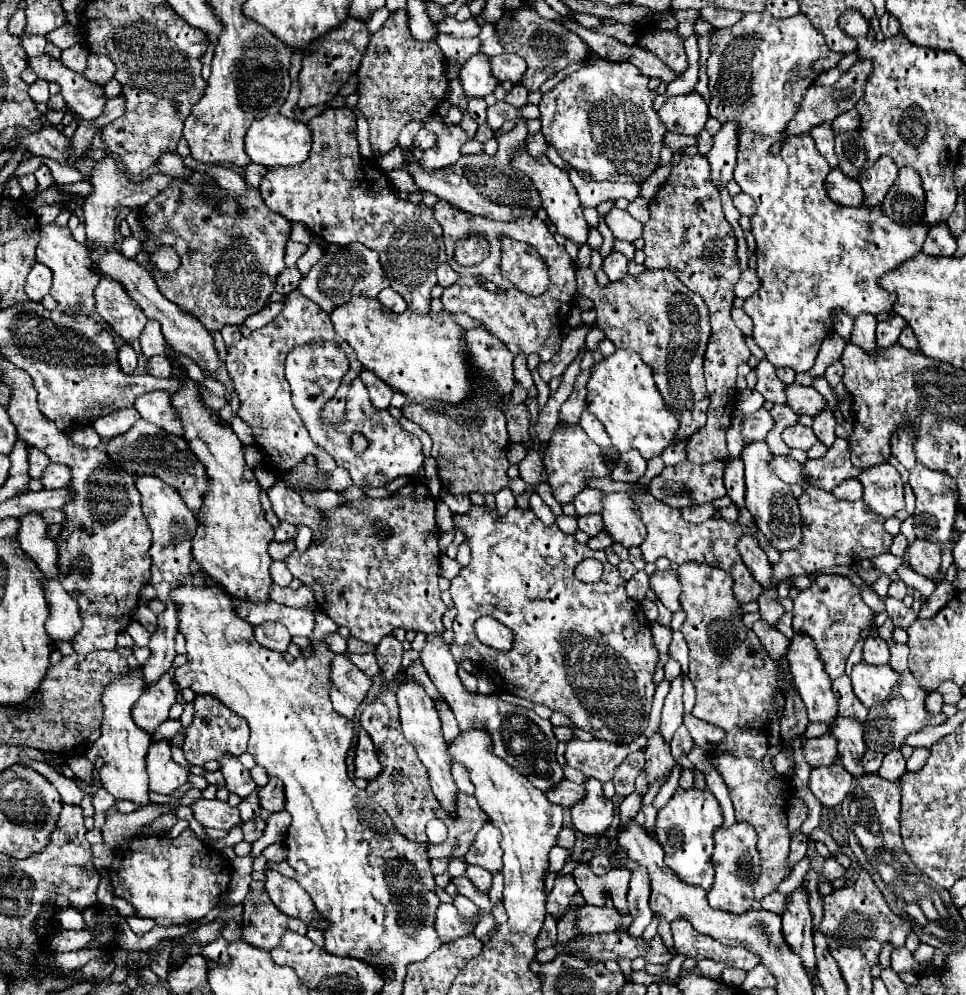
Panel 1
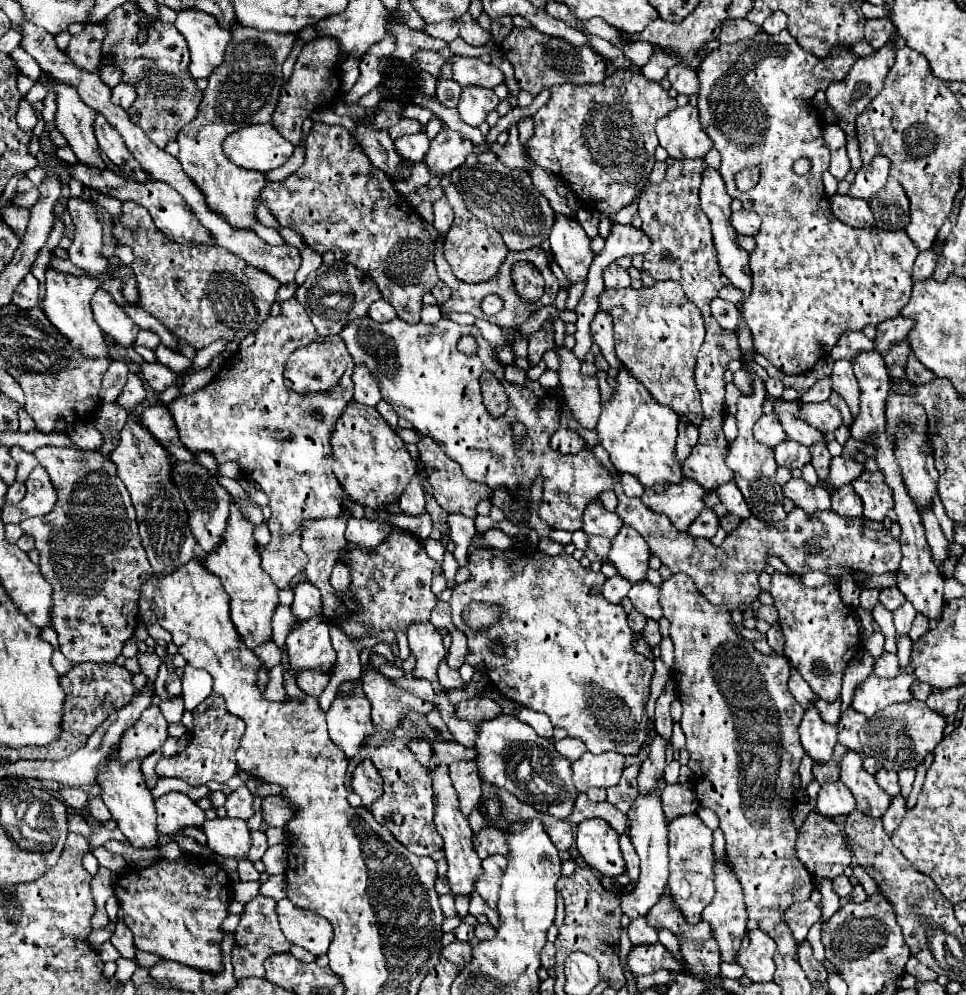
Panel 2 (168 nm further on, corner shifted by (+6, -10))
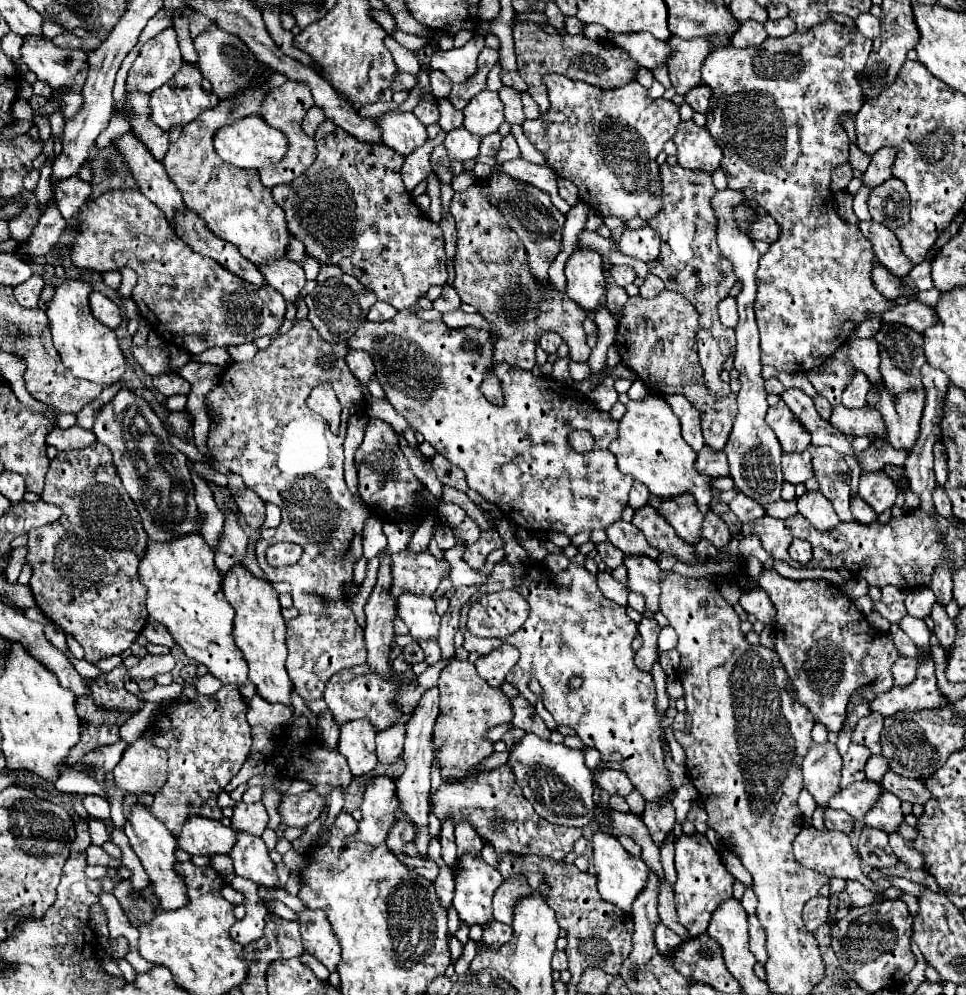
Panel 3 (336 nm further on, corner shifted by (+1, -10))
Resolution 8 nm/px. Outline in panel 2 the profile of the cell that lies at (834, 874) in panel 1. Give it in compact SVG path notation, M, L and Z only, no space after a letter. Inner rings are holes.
M842 875L842 877L836 877L834 881L834 891L840 895L840 897L850 897L852 895L852 883L848 881L848 877L846 875Z

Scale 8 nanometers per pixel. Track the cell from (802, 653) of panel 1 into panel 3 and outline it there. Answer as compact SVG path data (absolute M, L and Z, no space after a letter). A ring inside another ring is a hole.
M827 741L823 745L811 743L809 753L803 759L803 787L813 795L817 805L827 805L831 793L839 791L843 759L837 745Z

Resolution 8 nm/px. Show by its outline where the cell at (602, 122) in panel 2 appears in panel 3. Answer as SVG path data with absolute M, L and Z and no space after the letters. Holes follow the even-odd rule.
M563 75L545 77L551 109L535 121L525 121L523 131L533 147L543 153L545 163L563 179L569 179L579 189L579 199L603 217L619 217L629 221L633 217L651 219L659 211L659 165L657 155L663 151L663 143L675 135L681 121L679 105L667 99L651 99L647 89L637 81L631 81L619 89L595 89L587 83L573 81Z

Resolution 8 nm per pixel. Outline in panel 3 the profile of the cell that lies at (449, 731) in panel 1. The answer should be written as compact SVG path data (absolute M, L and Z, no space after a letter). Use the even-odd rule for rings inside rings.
M461 821L455 825L455 839L457 839L457 857L467 853L467 849L471 849L473 853L481 853L483 841L469 821Z

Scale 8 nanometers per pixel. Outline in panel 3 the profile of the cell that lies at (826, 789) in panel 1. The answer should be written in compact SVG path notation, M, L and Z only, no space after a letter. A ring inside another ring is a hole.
M861 781L861 783L851 783L845 789L839 789L829 799L831 809L843 809L847 811L853 819L863 819L867 809L875 803L875 797L879 795L879 785L873 781Z

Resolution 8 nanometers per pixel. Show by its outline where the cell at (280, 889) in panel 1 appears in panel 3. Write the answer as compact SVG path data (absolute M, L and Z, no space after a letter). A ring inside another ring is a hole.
M303 909L297 911L297 923L301 927L301 939L305 951L315 955L329 971L335 971L341 957L341 949L327 919L327 913Z

